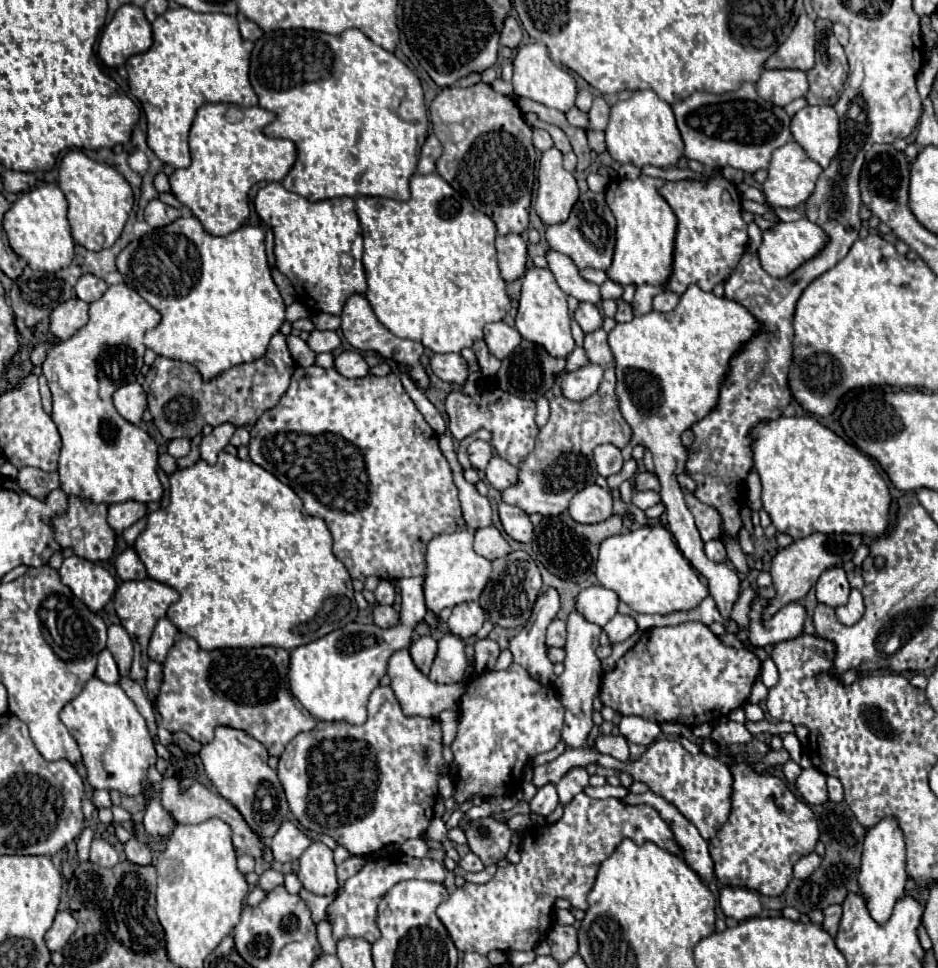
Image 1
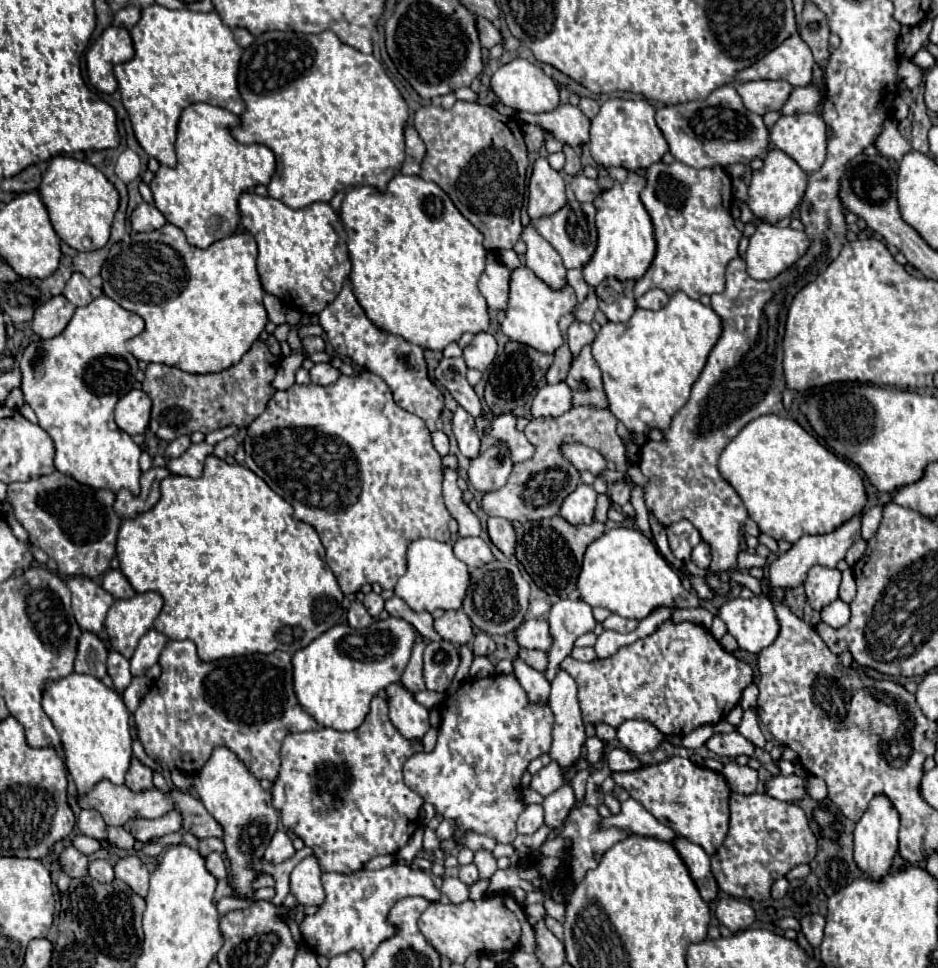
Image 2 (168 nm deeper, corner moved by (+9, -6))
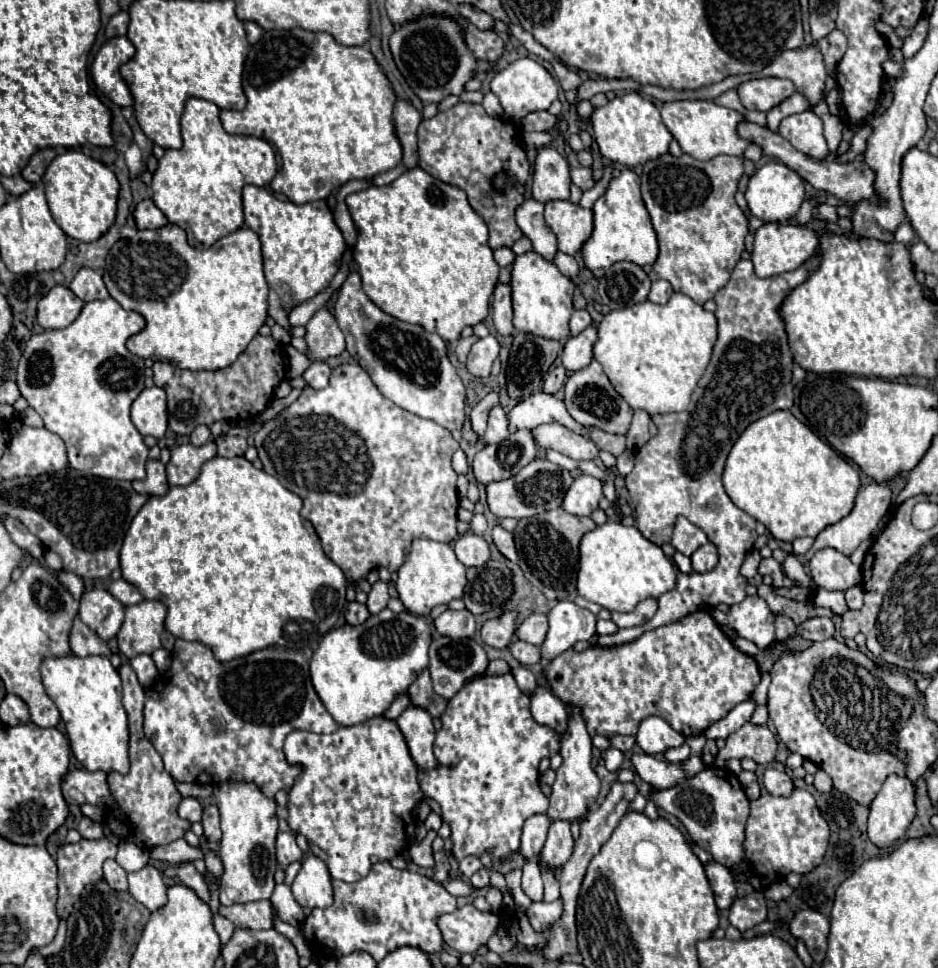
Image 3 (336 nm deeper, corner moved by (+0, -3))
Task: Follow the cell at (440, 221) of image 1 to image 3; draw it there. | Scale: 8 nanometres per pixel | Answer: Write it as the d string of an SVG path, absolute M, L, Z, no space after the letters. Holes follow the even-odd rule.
M411 168L407 172L403 172L395 182L387 184L387 186L369 186L367 190L349 194L345 198L345 204L349 208L349 214L353 218L353 224L357 228L357 244L355 244L355 262L357 262L357 272L361 276L363 282L363 290L365 294L371 298L371 302L375 302L383 312L391 314L397 320L409 322L409 324L419 324L423 326L427 332L437 332L445 342L455 342L461 336L461 330L465 326L475 326L479 322L485 320L485 316L489 314L489 300L493 294L493 288L497 284L497 274L499 274L499 264L493 260L493 250L487 244L487 226L483 222L483 218L469 206L467 202L467 194L451 184L441 182L439 178L433 178L431 174L427 174L421 168Z

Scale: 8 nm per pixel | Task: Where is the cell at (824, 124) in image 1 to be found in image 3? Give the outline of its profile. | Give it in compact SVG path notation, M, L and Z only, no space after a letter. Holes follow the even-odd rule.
M813 110L793 114L781 120L779 134L799 152L823 160L829 154L827 142L823 138L823 122Z

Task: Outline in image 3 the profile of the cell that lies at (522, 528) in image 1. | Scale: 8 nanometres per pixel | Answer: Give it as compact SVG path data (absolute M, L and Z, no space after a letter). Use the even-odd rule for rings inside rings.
M501 526L493 528L493 542L497 546L497 550L509 560L509 562L517 562L517 550L515 550L515 542L513 542L513 534L503 530Z

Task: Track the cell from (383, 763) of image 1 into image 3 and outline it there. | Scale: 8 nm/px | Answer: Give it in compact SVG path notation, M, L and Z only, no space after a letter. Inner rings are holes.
M377 716L377 718L371 718L363 724L355 724L355 726L341 726L339 730L335 730L333 734L315 734L315 732L307 732L307 730L295 730L287 736L287 762L293 764L293 766L299 766L301 768L301 774L297 776L291 792L289 792L289 804L287 804L287 810L289 810L289 816L287 816L287 822L291 818L291 830L295 834L303 834L309 842L309 850L321 858L327 868L329 868L329 874L333 880L341 880L341 882L357 882L359 878L365 878L367 872L371 870L371 866L375 862L383 862L383 860L391 860L393 856L399 856L403 850L409 848L409 844L413 842L413 836L415 836L415 816L413 816L413 808L419 800L423 800L423 792L419 788L419 782L417 782L417 766L415 762L411 760L409 756L409 750L407 750L407 744L405 744L405 738L401 734L401 730L397 728L397 722L395 720L385 720L383 716Z

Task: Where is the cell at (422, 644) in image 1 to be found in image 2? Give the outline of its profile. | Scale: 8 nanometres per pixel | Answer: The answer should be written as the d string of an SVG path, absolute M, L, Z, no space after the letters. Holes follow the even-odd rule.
M418 641L418 643L414 645L410 663L406 665L406 669L404 669L402 677L400 677L400 683L402 683L408 691L412 691L412 693L424 689L424 679L422 679L422 653L424 653L424 647L426 647L426 645L424 645L422 641Z

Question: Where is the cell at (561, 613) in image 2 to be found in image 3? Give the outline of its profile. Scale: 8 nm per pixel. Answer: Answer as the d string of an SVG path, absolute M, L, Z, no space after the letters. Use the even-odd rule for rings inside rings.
M557 602L549 612L549 632L541 644L541 658L553 660L569 650L577 640L589 640L595 634L597 616L573 602Z

